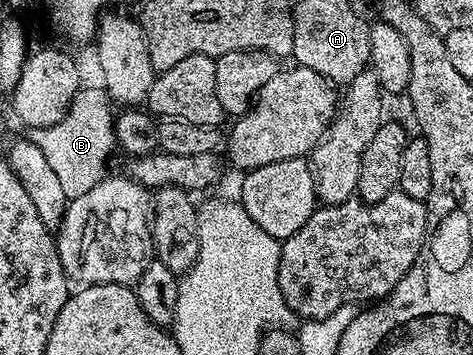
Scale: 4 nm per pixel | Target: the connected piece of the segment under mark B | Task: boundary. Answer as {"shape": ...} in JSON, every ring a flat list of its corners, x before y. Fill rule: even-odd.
{"shape":[[81,87,76,97,69,102,65,116,56,124,45,128,33,128,30,132,32,143,42,150,46,163,54,170,62,190,66,190,69,200,78,198,78,194,87,194,94,190,98,182,109,175,108,159,112,151,117,151,114,108,103,87]]}

